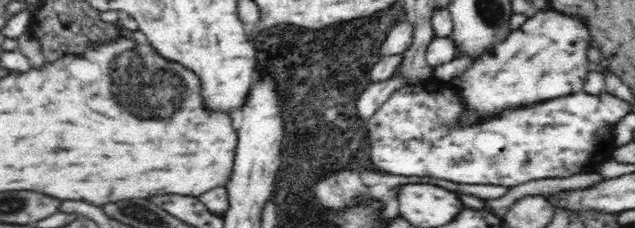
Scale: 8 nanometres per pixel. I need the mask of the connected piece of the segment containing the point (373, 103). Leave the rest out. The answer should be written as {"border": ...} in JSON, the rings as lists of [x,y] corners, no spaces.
{"border":[[[393,76],[382,82],[373,82],[364,93],[356,98],[356,111],[360,119],[368,120],[379,108],[383,102],[392,97],[396,90],[400,91],[410,85],[406,78],[402,76]]]}

